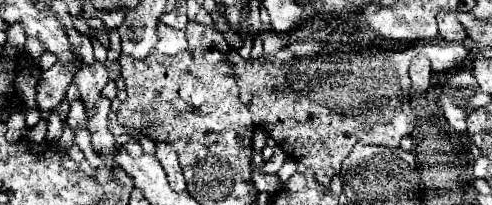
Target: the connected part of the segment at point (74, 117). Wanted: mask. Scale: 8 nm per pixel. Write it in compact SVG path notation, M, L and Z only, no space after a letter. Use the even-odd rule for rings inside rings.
M80 99L72 103L71 111L68 113L65 122L73 130L86 128L88 121L86 119L83 103Z

